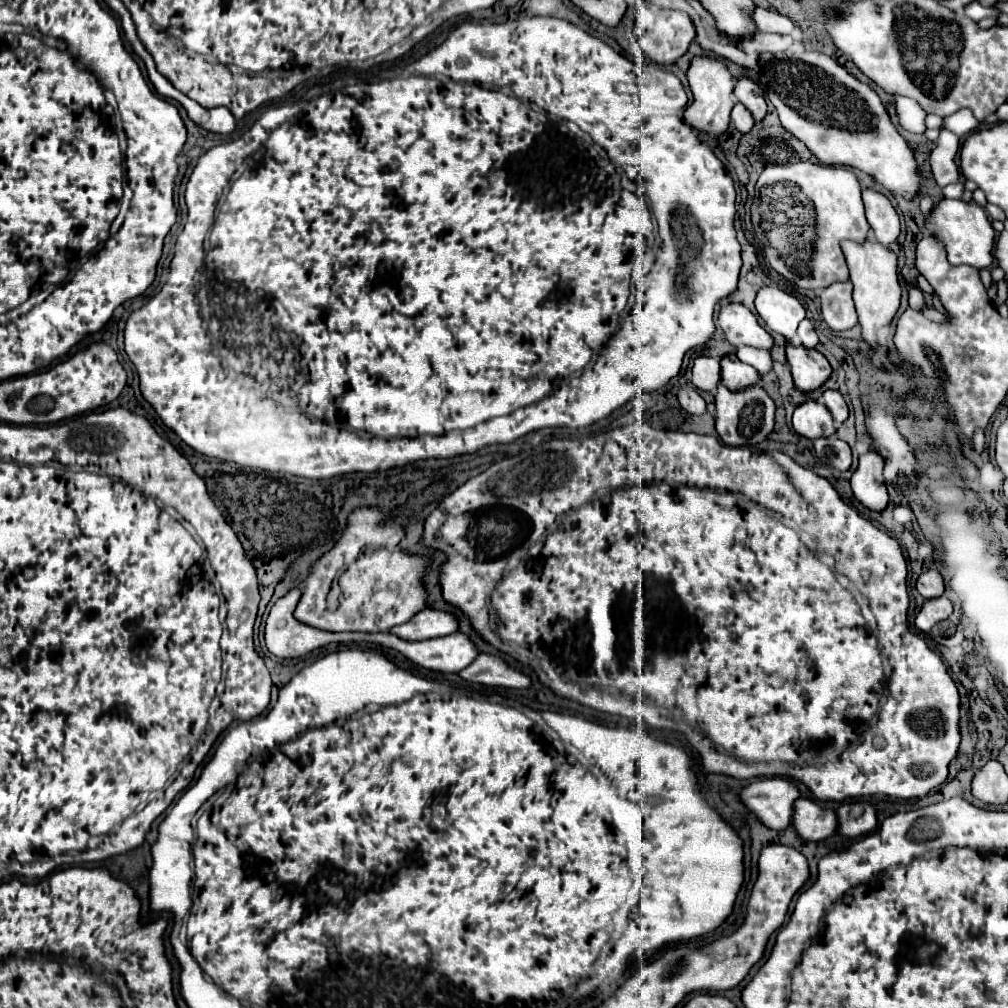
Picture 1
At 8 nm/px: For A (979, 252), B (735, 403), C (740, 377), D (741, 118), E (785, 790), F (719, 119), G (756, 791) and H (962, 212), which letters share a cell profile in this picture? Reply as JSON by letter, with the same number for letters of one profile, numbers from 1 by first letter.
{"A":1,"B":2,"C":3,"D":4,"E":5,"F":6,"G":5,"H":1}

